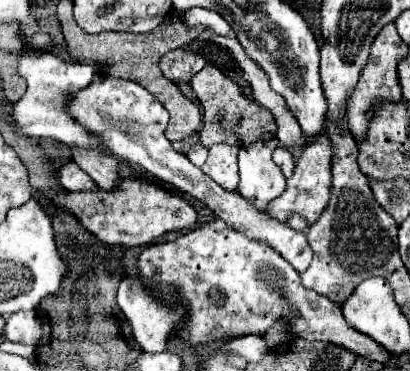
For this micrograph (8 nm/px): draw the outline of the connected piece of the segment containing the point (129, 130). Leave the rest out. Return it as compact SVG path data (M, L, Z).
M96 74L92 84L72 94L72 98L66 104L66 112L80 126L84 126L88 132L98 136L102 146L114 156L126 162L134 162L144 170L148 170L158 180L172 184L180 192L186 192L206 202L206 206L218 218L226 220L228 224L234 224L234 228L240 228L240 232L252 236L254 240L264 240L268 246L280 252L284 260L288 260L298 272L304 272L308 268L312 260L312 250L306 242L306 236L302 232L288 228L286 224L280 224L278 220L272 220L270 216L264 216L264 210L260 208L248 208L248 204L244 204L244 198L240 194L224 192L224 188L220 188L212 178L208 178L184 154L176 152L170 140L164 136L164 130L168 126L166 108L156 100L156 96L152 96L140 84L106 74Z

